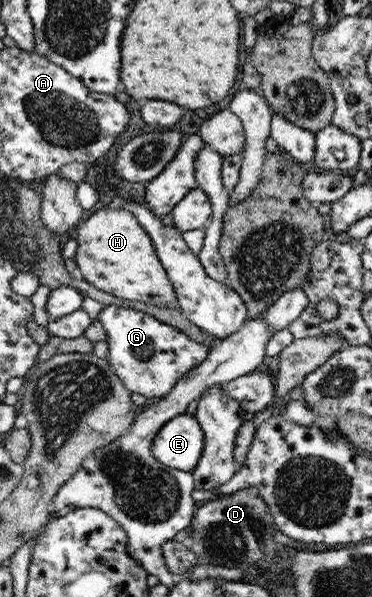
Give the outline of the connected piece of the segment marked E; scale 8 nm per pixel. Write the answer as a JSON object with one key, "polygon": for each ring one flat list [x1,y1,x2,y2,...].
{"polygon":[[194,413,170,419,157,432,152,443,153,457,173,469,191,472,204,448,204,431]]}

